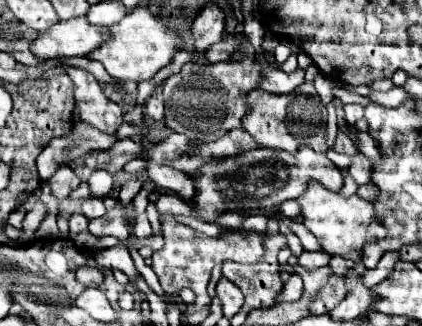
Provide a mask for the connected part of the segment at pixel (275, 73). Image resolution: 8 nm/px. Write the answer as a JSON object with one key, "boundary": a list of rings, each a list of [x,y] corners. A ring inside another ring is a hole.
{"boundary":[[[262,53],[256,55],[258,63],[262,63],[262,79],[260,79],[260,87],[262,91],[270,91],[274,95],[288,95],[292,93],[298,85],[304,83],[304,71],[296,69],[292,73],[284,73],[282,69],[274,69],[268,65],[266,59],[262,59]]]}

